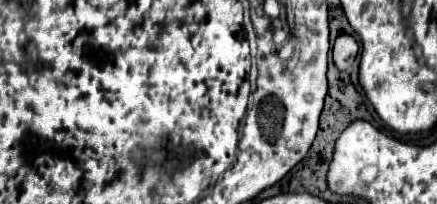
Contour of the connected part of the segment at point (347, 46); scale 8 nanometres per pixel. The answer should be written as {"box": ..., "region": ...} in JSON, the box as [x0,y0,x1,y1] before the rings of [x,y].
{"box":[332,34,358,70],"region":[[[340,34],[334,42],[334,48],[332,48],[332,58],[334,58],[336,68],[338,70],[348,70],[354,64],[356,54],[358,54],[356,38],[350,36],[350,34]]]}

